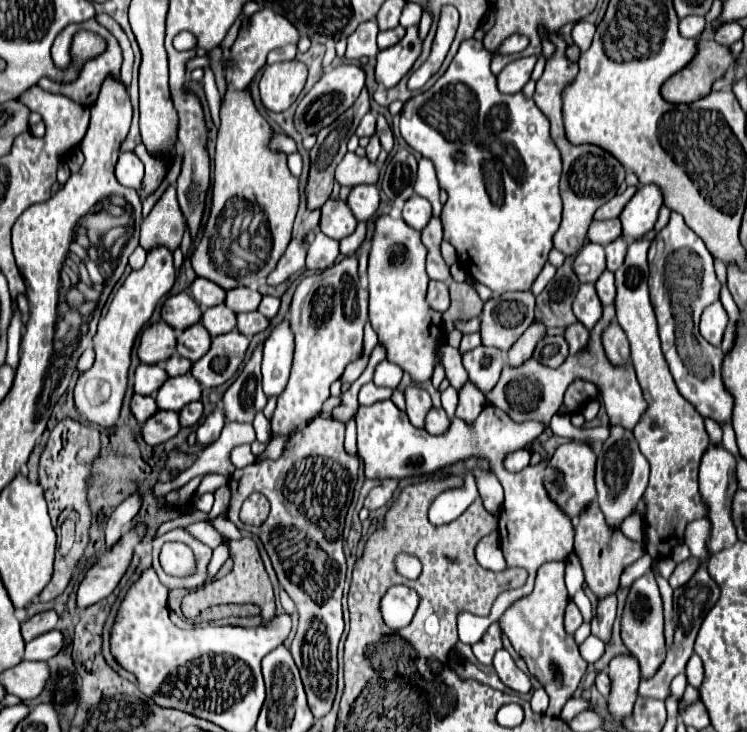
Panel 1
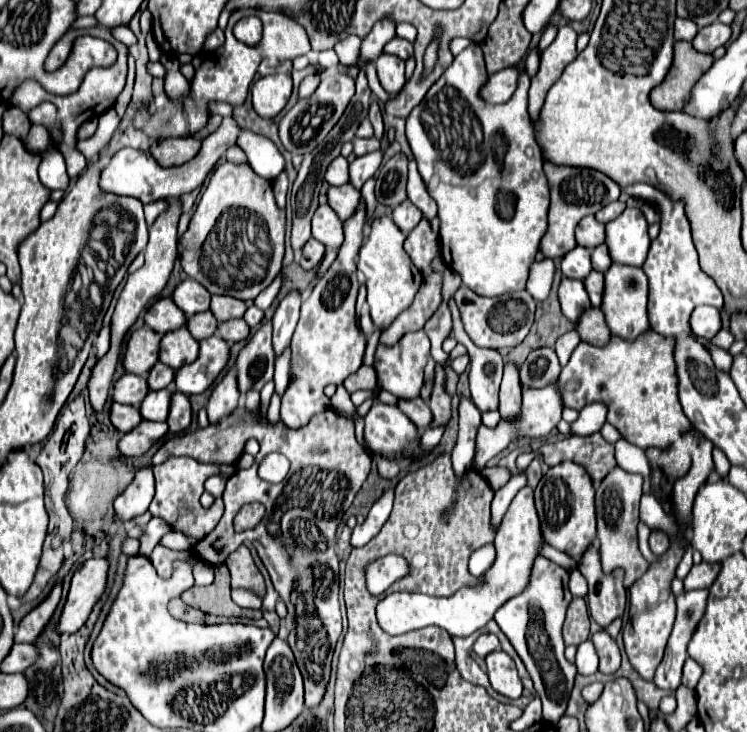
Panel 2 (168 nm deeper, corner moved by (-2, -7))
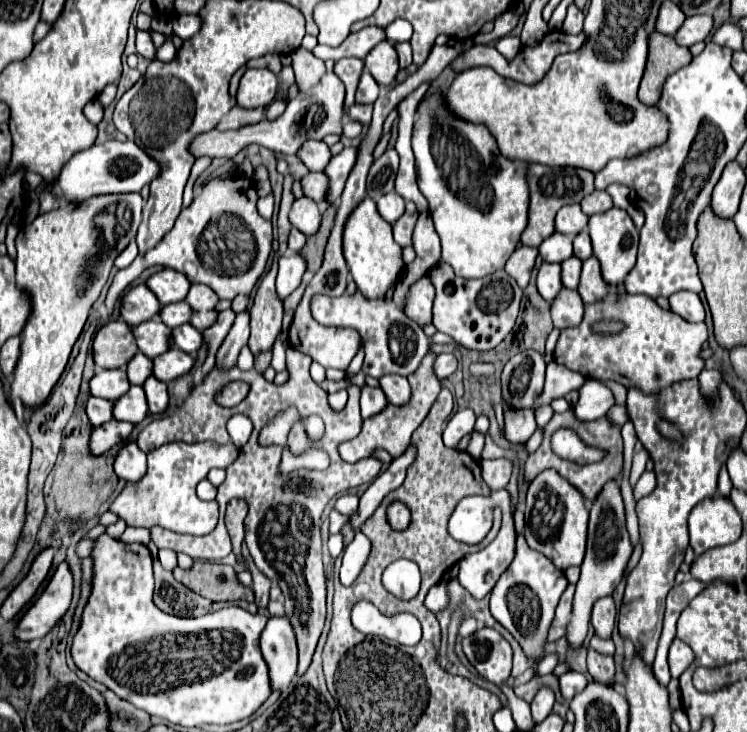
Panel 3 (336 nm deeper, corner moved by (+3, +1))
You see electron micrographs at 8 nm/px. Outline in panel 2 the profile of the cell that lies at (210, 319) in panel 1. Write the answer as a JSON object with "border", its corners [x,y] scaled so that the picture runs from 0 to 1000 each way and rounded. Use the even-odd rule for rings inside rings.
{"border":[[[272,425],[272,428],[256,430],[256,433],[250,433],[250,439],[248,439],[248,447],[253,449],[253,455],[256,455],[264,466],[282,460],[282,458],[288,455],[290,444],[293,444],[293,439],[285,433],[282,425]]]}

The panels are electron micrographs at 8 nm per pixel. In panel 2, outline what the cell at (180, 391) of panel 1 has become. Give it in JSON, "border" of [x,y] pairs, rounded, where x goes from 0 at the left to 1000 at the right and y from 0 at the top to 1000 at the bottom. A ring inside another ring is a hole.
{"border":[[[216,531],[216,534],[199,534],[197,542],[191,545],[186,561],[189,561],[189,572],[194,575],[221,575],[226,567],[226,548],[229,548],[229,537],[226,531]]]}

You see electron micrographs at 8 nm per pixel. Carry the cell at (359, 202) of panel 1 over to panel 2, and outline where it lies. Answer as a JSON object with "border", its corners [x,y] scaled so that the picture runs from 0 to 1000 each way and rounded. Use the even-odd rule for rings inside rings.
{"border":[[[454,253],[438,258],[438,275],[456,302],[467,299],[475,291],[481,272],[483,272],[483,261],[473,258],[470,253]]]}

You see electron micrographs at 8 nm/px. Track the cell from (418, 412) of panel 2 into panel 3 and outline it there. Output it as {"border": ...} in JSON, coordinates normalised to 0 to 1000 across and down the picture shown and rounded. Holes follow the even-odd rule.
{"border":[[[514,512],[514,518],[509,518],[509,529],[517,537],[519,548],[530,556],[538,556],[549,548],[552,542],[552,531],[544,515],[535,512]]]}

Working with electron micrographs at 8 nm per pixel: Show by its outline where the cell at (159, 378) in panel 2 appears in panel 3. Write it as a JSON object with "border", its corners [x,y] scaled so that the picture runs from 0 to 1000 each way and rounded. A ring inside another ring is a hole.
{"border":[[[182,482],[177,488],[177,496],[171,496],[171,518],[177,526],[193,526],[193,520],[203,512],[203,490]]]}

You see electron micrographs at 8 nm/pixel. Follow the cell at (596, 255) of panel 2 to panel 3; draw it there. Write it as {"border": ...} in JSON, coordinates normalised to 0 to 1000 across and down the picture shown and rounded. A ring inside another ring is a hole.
{"border":[[[779,316],[776,321],[768,324],[768,348],[774,354],[790,354],[793,351],[793,332],[790,332],[790,321],[787,316]]]}

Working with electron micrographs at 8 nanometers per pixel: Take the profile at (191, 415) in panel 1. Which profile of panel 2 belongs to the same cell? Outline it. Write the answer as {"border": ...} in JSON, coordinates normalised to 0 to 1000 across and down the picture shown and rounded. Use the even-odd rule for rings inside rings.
{"border":[[[234,537],[229,545],[229,559],[226,559],[226,570],[224,570],[224,581],[229,592],[240,592],[245,586],[250,586],[256,578],[256,553],[250,540],[245,537]]]}

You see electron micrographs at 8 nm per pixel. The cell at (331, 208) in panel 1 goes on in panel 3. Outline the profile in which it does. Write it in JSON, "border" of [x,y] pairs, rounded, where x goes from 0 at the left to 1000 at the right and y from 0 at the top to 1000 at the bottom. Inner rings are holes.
{"border":[[[402,269],[402,272],[396,272],[396,277],[391,280],[388,299],[391,299],[391,307],[394,307],[396,313],[402,313],[410,324],[418,324],[418,321],[423,321],[426,313],[428,313],[431,288],[428,288],[428,283],[423,280],[423,275],[418,275],[418,272],[412,272],[412,269]]]}

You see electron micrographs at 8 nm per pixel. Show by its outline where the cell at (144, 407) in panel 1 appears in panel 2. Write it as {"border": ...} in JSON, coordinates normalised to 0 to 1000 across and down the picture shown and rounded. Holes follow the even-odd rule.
{"border":[[[162,551],[149,553],[146,572],[149,572],[151,583],[157,583],[157,589],[162,589],[162,592],[175,589],[178,583],[183,583],[189,578],[186,561],[181,556],[175,556],[175,553],[162,553]]]}

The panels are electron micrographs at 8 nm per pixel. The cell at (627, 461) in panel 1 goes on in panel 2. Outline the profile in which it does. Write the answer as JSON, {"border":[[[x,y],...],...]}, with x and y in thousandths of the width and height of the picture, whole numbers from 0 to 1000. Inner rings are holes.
{"border":[[[823,638],[802,663],[797,673],[797,695],[799,695],[799,739],[805,775],[810,783],[821,783],[823,777],[834,780],[837,805],[842,805],[869,775],[863,761],[853,747],[853,712],[855,712],[855,682],[858,682],[858,649],[845,649],[831,638]]]}

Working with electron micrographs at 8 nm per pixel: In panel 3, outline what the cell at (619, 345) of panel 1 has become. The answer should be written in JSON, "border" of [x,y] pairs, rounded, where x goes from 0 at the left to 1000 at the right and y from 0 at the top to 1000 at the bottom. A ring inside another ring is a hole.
{"border":[[[752,395],[750,403],[739,411],[739,439],[747,449],[774,447],[782,436],[782,411],[774,398]]]}

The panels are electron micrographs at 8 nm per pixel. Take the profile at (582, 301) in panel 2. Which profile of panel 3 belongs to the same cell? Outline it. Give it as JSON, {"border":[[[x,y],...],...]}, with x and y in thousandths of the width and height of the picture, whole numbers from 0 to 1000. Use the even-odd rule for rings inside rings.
{"border":[[[726,359],[723,370],[720,370],[718,387],[720,387],[723,403],[726,403],[734,414],[739,414],[739,411],[747,406],[747,400],[755,395],[755,389],[752,389],[752,384],[750,384],[750,362]]]}

